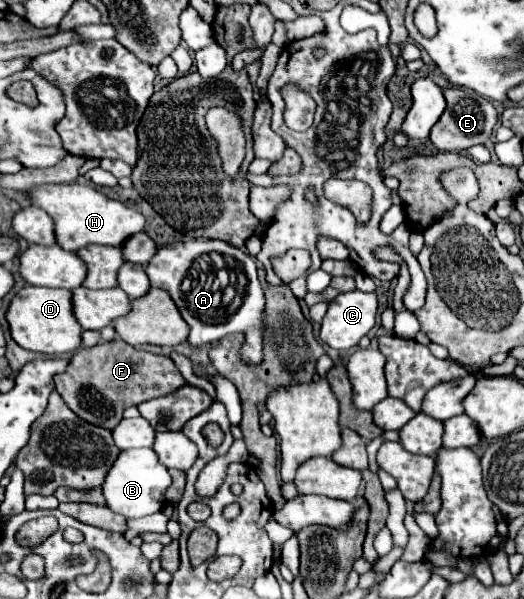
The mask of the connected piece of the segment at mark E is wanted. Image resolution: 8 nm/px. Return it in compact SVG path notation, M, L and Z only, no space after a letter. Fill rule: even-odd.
M448 87L444 91L444 97L448 105L440 121L430 131L432 147L438 151L458 151L460 153L472 145L482 145L492 135L492 129L498 123L498 113L494 105L488 99L480 97L478 93L470 89L462 89L462 87Z

